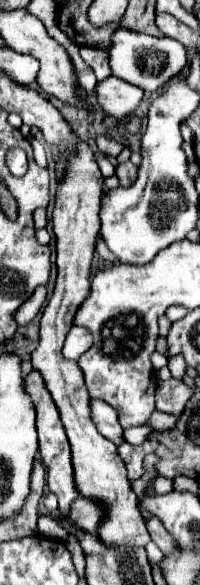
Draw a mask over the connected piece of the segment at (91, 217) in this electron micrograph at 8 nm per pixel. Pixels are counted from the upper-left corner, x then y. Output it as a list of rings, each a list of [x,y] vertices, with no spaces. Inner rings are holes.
[[[77,138],[75,150],[63,154],[57,146],[53,146],[51,154],[53,154],[53,160],[59,160],[61,156],[65,156],[65,162],[67,162],[63,176],[59,180],[59,186],[57,186],[57,202],[55,202],[55,210],[53,210],[53,232],[57,236],[59,274],[57,274],[55,292],[43,312],[43,318],[41,318],[41,330],[39,330],[41,340],[39,340],[37,350],[31,356],[31,364],[43,376],[45,386],[51,392],[51,396],[61,412],[61,420],[63,420],[65,432],[69,436],[69,444],[71,444],[73,470],[75,470],[73,480],[75,480],[79,496],[99,500],[101,508],[105,510],[105,518],[101,520],[97,536],[107,546],[129,544],[129,546],[145,548],[151,542],[151,538],[145,528],[145,520],[141,518],[141,512],[137,506],[139,500],[137,500],[137,494],[133,492],[131,482],[127,478],[125,464],[121,462],[121,458],[117,454],[117,446],[113,442],[109,442],[105,436],[101,436],[91,420],[91,406],[89,406],[91,398],[89,398],[87,386],[83,382],[81,368],[77,366],[77,362],[67,360],[61,354],[65,336],[73,326],[75,312],[77,312],[79,304],[85,300],[85,296],[89,294],[91,262],[93,262],[95,242],[99,238],[99,228],[101,228],[99,202],[101,202],[105,178],[103,178],[99,166],[95,164],[93,150],[81,138]]]

